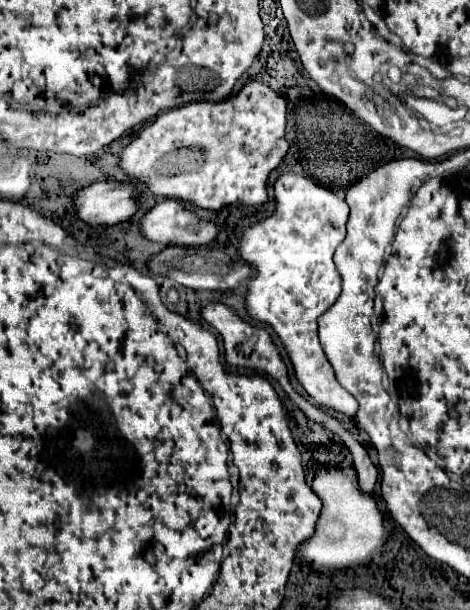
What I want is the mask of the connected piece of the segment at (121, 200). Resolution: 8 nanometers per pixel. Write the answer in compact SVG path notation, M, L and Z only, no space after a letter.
M119 181L93 183L79 189L71 197L77 217L89 227L109 227L127 221L137 211L139 191L133 185Z

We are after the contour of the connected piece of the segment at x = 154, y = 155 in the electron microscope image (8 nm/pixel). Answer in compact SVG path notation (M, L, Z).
M251 81L247 83L237 95L231 95L229 99L221 101L221 103L187 103L187 105L181 105L181 107L175 107L163 115L157 117L157 121L153 121L151 125L147 125L145 129L139 131L137 137L131 139L129 145L123 147L123 151L119 153L119 159L117 159L117 167L131 177L131 181L141 187L141 189L147 189L151 195L159 195L159 197L169 197L169 199L177 199L185 205L191 205L191 207L197 207L197 209L221 209L223 205L261 205L267 201L267 189L265 189L265 183L267 183L267 177L269 173L281 163L281 159L285 157L285 153L289 151L289 141L285 139L285 115L287 115L287 103L285 99L273 91L271 87L263 85L263 83L257 83L257 81Z

